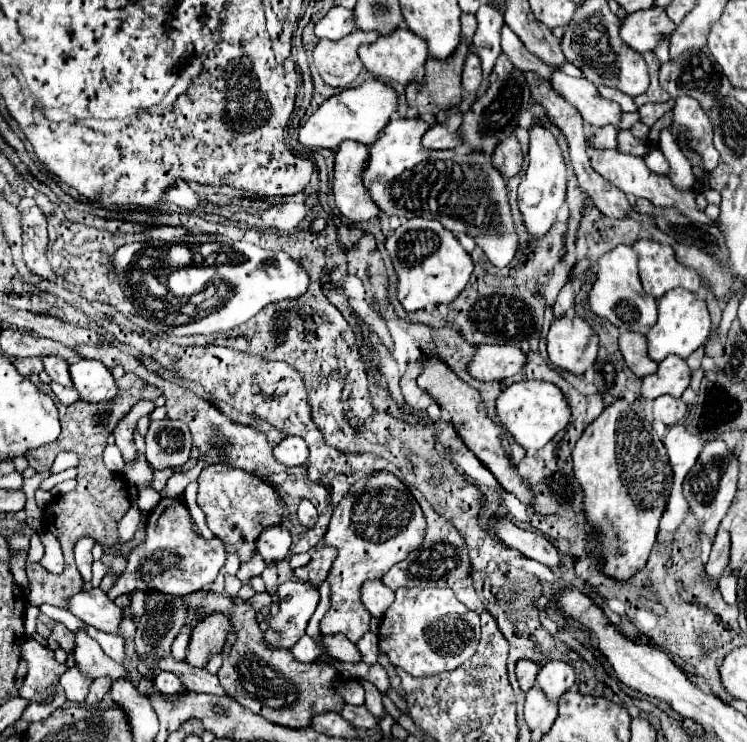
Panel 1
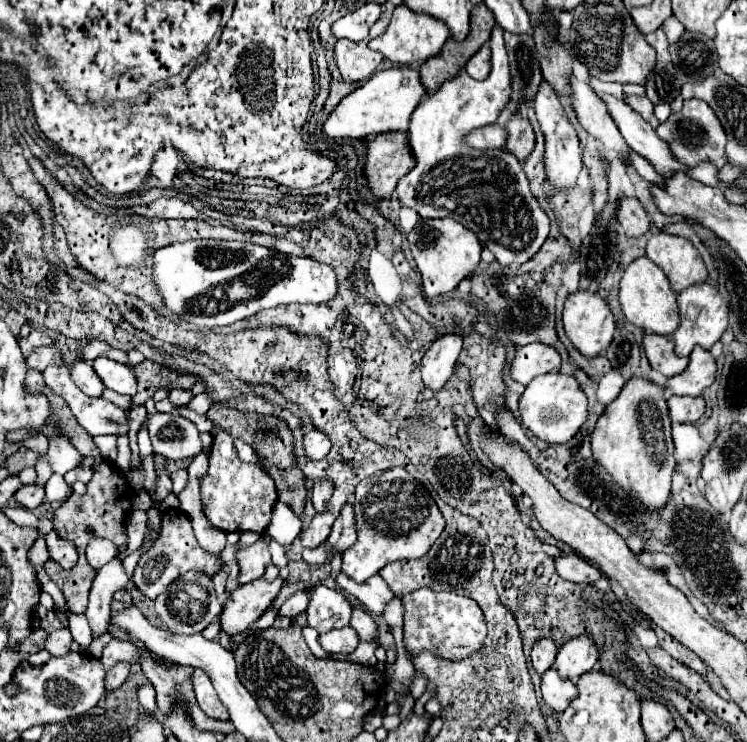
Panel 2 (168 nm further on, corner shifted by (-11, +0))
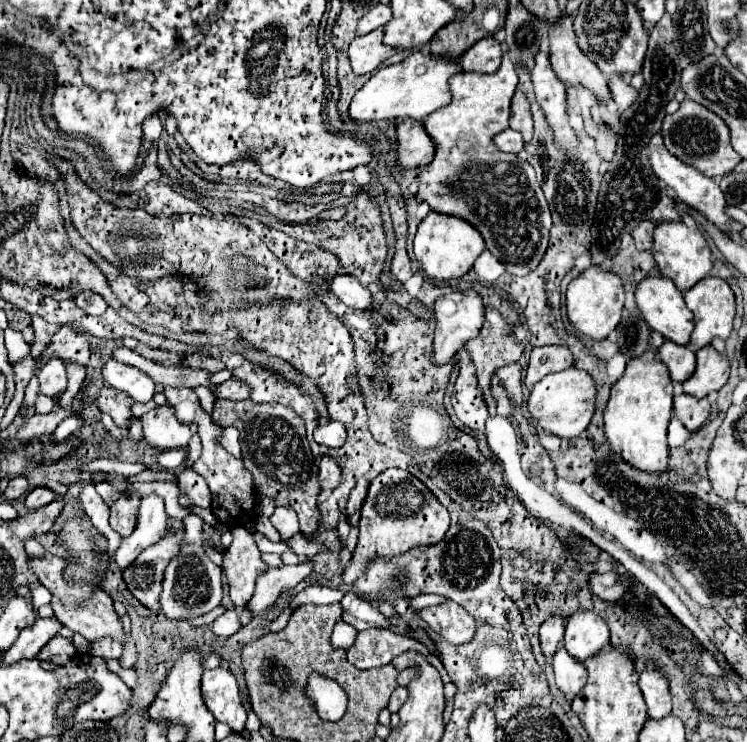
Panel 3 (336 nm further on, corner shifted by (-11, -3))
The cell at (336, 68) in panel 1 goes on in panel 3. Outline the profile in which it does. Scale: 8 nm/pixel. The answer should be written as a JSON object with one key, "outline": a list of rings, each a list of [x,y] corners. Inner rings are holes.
{"outline":[[[377,28],[365,36],[357,36],[349,44],[349,62],[357,76],[375,72],[385,60],[389,60],[395,50],[381,42],[383,28]]]}

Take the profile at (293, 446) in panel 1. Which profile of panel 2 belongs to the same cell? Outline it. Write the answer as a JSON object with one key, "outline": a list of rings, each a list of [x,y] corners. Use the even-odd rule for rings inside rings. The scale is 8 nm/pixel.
{"outline":[[[319,429],[309,431],[305,435],[303,445],[305,445],[305,453],[307,453],[309,459],[323,459],[329,453],[329,449],[331,449],[329,437],[323,431],[319,431]]]}

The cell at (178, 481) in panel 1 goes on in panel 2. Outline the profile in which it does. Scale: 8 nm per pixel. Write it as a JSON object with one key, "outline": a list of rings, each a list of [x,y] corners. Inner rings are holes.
{"outline":[[[179,469],[175,473],[171,473],[171,481],[173,481],[173,493],[181,493],[187,487],[187,471]]]}

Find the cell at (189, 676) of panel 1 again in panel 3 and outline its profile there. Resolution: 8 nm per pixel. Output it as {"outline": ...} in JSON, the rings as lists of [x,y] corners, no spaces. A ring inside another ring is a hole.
{"outline":[[[103,638],[103,640],[97,640],[91,644],[91,654],[93,656],[103,656],[103,658],[119,658],[123,652],[123,646],[117,642],[117,640],[111,640],[111,638]]]}

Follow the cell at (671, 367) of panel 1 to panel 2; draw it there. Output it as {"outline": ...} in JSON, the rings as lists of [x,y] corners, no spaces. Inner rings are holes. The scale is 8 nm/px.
{"outline":[[[695,347],[691,353],[689,367],[667,381],[667,389],[673,395],[689,395],[697,397],[707,389],[717,377],[717,363],[715,357],[709,351],[703,351],[703,347]]]}

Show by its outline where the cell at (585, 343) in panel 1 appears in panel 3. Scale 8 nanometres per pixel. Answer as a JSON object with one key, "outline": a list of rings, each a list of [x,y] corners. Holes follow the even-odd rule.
{"outline":[[[589,266],[567,288],[567,318],[571,326],[591,340],[605,340],[619,324],[623,310],[623,282],[613,272],[603,272],[599,266]]]}

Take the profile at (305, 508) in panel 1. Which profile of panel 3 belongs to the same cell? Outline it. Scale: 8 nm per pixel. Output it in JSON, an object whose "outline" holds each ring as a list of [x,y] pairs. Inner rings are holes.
{"outline":[[[323,456],[321,462],[319,462],[319,484],[321,484],[321,490],[323,492],[335,490],[339,486],[339,480],[341,480],[339,466],[331,458]]]}

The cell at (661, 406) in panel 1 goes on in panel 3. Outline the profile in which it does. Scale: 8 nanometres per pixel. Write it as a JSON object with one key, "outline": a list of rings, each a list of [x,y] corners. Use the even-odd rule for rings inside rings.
{"outline":[[[687,394],[675,396],[673,398],[673,414],[689,430],[697,430],[709,416],[709,400],[707,398],[697,400]]]}

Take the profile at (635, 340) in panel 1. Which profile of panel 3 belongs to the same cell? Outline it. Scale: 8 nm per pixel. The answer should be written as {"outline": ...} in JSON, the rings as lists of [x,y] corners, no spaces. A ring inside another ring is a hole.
{"outline":[[[665,340],[659,348],[659,360],[667,366],[673,382],[685,382],[695,370],[695,352],[687,346],[679,346],[671,340]]]}

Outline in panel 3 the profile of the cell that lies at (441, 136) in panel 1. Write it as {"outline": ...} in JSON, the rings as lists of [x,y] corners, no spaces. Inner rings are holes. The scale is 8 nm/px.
{"outline":[[[511,128],[499,132],[499,134],[493,138],[493,142],[495,142],[495,146],[497,146],[501,152],[513,152],[513,154],[517,154],[517,152],[523,148],[523,138],[521,138],[521,134],[515,132],[515,130],[511,130]]]}

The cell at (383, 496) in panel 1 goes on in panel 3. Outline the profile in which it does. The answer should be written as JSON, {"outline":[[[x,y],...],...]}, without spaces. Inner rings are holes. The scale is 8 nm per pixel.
{"outline":[[[389,468],[381,472],[369,486],[367,498],[361,506],[359,542],[351,564],[343,570],[343,582],[353,584],[365,574],[369,562],[375,558],[393,558],[419,546],[435,546],[449,530],[449,512],[431,494],[431,490],[407,470]]]}

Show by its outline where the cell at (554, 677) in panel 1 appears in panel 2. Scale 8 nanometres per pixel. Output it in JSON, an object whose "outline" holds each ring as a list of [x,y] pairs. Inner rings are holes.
{"outline":[[[587,635],[573,637],[559,647],[555,669],[567,679],[579,679],[579,675],[593,671],[599,661],[599,649]]]}

